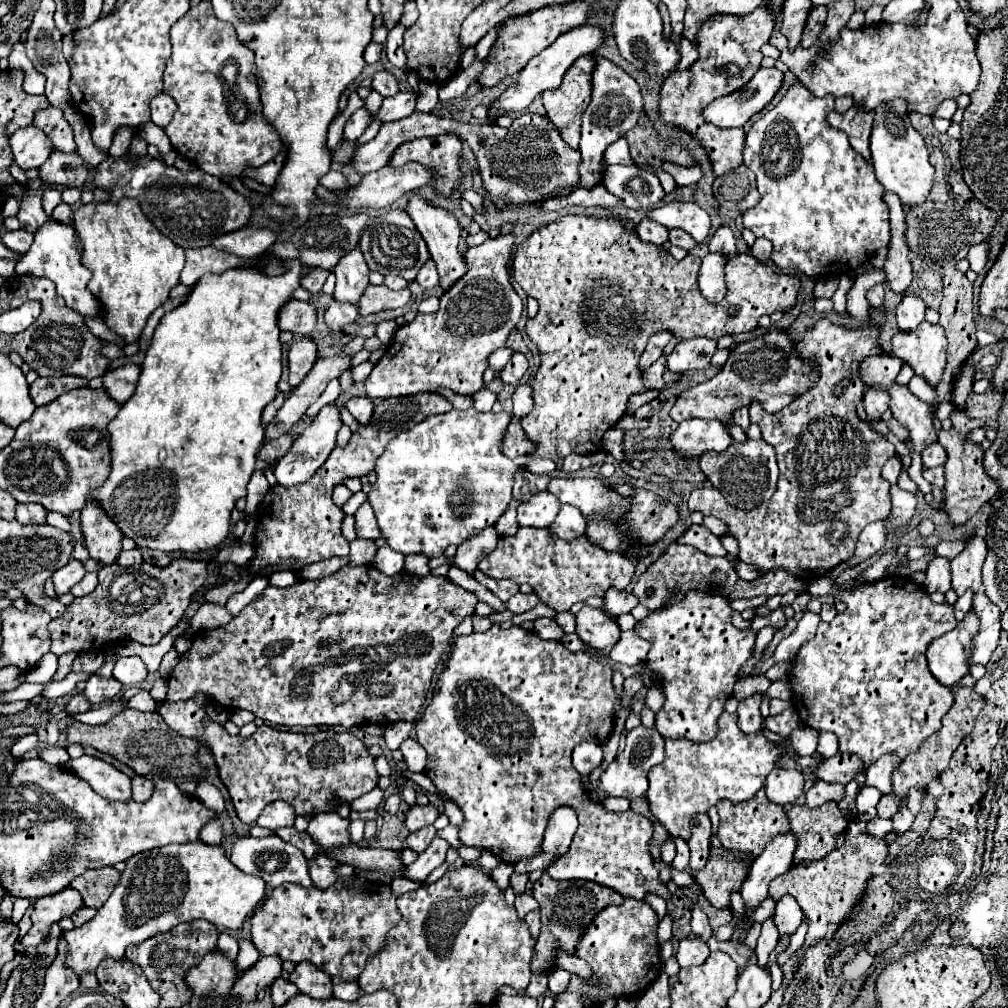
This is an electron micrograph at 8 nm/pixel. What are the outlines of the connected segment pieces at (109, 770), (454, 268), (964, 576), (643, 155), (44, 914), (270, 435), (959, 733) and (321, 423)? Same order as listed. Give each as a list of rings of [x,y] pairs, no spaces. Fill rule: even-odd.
[[[84,754],[80,758],[72,758],[66,768],[110,800],[128,800],[132,796],[130,778],[100,758]]]
[[[412,194],[408,204],[406,204],[406,214],[412,218],[412,222],[416,224],[416,228],[420,230],[432,260],[436,262],[438,274],[440,274],[440,286],[442,288],[450,288],[460,276],[464,276],[466,272],[466,264],[462,254],[458,252],[458,240],[460,240],[460,224],[456,220],[456,216],[440,206],[434,206],[430,202],[426,202],[426,198],[422,194]]]
[[[972,536],[966,542],[966,548],[952,558],[952,588],[958,596],[962,596],[966,590],[978,592],[982,586],[980,568],[986,558],[986,542],[984,536]]]
[[[648,116],[638,120],[638,124],[624,134],[624,138],[630,144],[632,160],[638,162],[638,164],[648,162],[652,166],[660,166],[662,160],[672,160],[672,162],[682,164],[682,166],[692,166],[694,164],[694,160],[690,158],[690,154],[686,150],[682,150],[680,146],[664,144],[656,138],[652,120]]]
[[[64,888],[52,896],[42,896],[40,900],[34,900],[32,914],[30,914],[32,928],[18,942],[24,948],[42,944],[48,936],[50,926],[60,922],[64,916],[74,914],[80,906],[82,906],[82,896],[72,888]]]
[[[332,356],[332,358],[318,358],[312,370],[306,374],[302,384],[292,390],[286,398],[282,408],[278,410],[276,418],[266,424],[264,442],[272,442],[292,430],[292,426],[300,420],[300,416],[318,400],[318,396],[326,390],[328,382],[340,376],[346,368],[350,368],[350,356]]]
[[[958,688],[954,692],[954,706],[944,716],[944,726],[940,728],[940,732],[936,732],[936,736],[930,736],[928,744],[920,746],[920,752],[908,756],[908,760],[902,760],[900,768],[896,768],[892,772],[892,794],[898,796],[900,800],[904,800],[912,788],[914,790],[924,790],[934,778],[938,778],[948,768],[948,760],[950,760],[952,752],[972,732],[976,716],[980,714],[982,708],[984,708],[984,698],[982,696],[978,696],[972,688]]]
[[[336,404],[324,406],[324,408],[318,412],[314,424],[308,426],[308,428],[296,438],[296,442],[294,442],[294,446],[288,450],[288,454],[274,466],[274,476],[276,476],[278,484],[282,484],[282,486],[296,486],[296,484],[308,482],[308,480],[314,476],[314,472],[326,462],[328,454],[330,454],[332,448],[336,446],[336,432],[340,430],[340,424],[342,424],[342,420],[340,420],[340,408],[338,408]]]

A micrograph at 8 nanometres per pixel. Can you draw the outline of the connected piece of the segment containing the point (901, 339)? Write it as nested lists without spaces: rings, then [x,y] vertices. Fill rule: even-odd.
[[[924,320],[916,330],[898,330],[892,336],[892,354],[906,360],[916,374],[930,382],[930,386],[936,386],[946,366],[944,328]]]

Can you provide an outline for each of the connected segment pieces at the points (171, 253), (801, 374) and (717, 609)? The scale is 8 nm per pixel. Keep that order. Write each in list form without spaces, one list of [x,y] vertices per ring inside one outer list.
[[[132,198],[80,206],[74,212],[74,228],[82,236],[84,266],[92,270],[88,290],[100,302],[104,324],[126,344],[136,342],[148,316],[170,298],[170,290],[180,282],[184,250],[160,234]]]
[[[782,330],[738,344],[736,348],[730,350],[730,358],[714,378],[694,388],[688,388],[678,396],[670,416],[676,422],[690,418],[718,418],[730,424],[732,412],[740,406],[748,406],[752,400],[760,400],[766,412],[778,412],[780,408],[790,404],[796,396],[804,394],[806,388],[812,386],[812,382],[816,380],[812,368],[796,358],[792,346],[794,342]]]
[[[688,590],[682,600],[674,600],[670,606],[662,606],[658,610],[648,612],[644,620],[636,624],[636,632],[646,638],[652,646],[646,658],[646,666],[660,678],[666,702],[656,714],[656,730],[664,738],[688,738],[696,742],[712,740],[718,732],[718,718],[724,712],[726,700],[732,696],[732,688],[738,680],[738,672],[746,660],[754,654],[756,632],[754,630],[738,630],[730,622],[730,606],[728,600],[716,594]]]

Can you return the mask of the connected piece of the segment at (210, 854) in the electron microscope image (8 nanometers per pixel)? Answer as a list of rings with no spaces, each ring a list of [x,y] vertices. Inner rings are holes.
[[[196,840],[190,844],[168,844],[134,854],[126,860],[120,882],[102,908],[98,908],[96,916],[80,928],[64,932],[70,946],[66,966],[78,976],[94,972],[104,956],[120,960],[128,946],[140,944],[160,932],[168,932],[180,922],[192,922],[198,918],[208,920],[218,928],[238,930],[256,904],[262,902],[264,892],[264,880],[240,872],[226,856],[222,844],[210,846]]]

